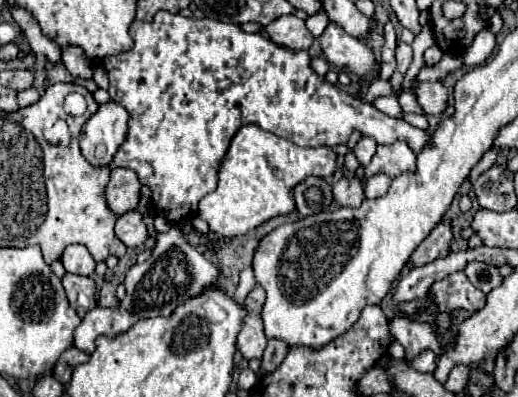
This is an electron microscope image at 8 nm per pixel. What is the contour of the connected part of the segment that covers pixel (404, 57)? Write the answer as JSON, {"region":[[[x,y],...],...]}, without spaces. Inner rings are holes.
{"region":[[[397,43],[397,49],[395,49],[395,57],[397,57],[397,69],[391,77],[391,83],[395,89],[399,89],[401,81],[403,81],[403,75],[407,71],[407,67],[411,65],[411,59],[413,59],[413,51],[411,51],[411,45],[407,43]]]}

